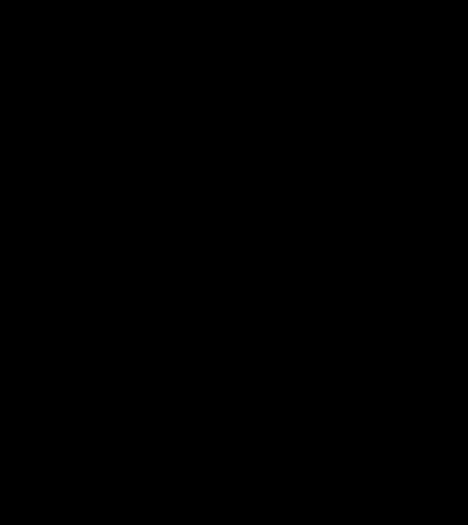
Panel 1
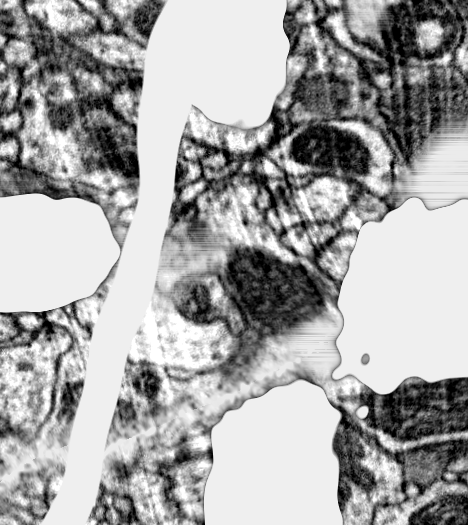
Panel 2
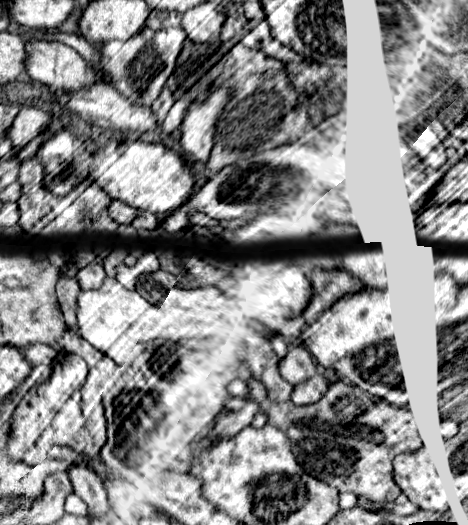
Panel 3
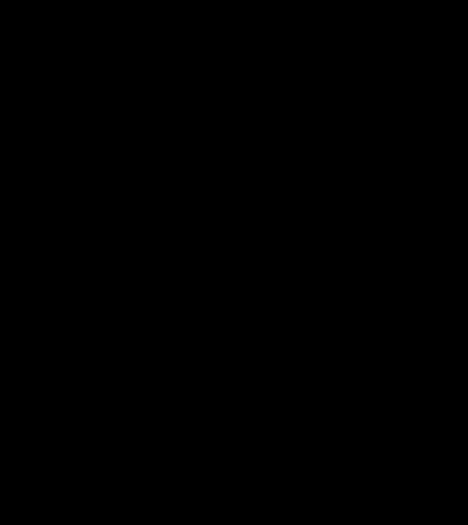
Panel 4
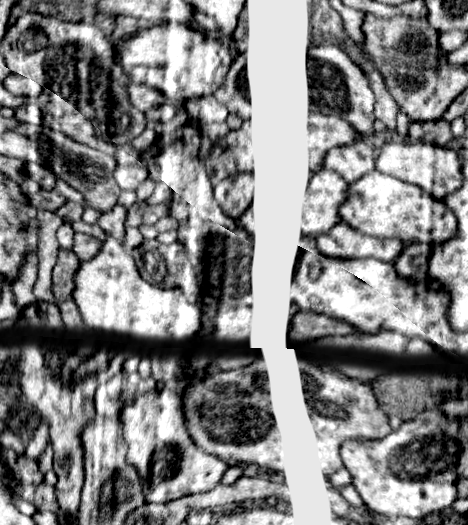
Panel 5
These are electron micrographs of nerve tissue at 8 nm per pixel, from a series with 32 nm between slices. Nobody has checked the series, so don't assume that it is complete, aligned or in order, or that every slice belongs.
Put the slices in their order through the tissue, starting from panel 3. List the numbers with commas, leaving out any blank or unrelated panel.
3, 2, 5

